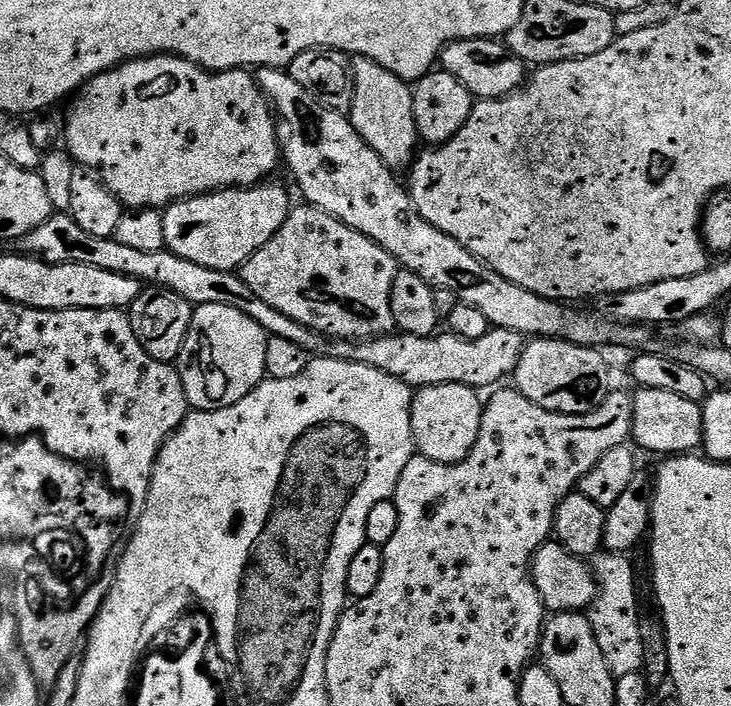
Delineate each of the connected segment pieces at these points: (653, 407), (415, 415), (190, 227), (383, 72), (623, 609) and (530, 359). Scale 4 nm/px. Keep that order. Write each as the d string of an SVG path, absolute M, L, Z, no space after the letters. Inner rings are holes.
M640 388L637 393L632 396L634 418L631 435L637 449L645 448L648 452L657 452L660 458L667 458L677 454L695 453L703 445L704 410L697 401L682 398L682 394L670 394L670 390Z
M439 384L419 389L412 397L412 442L421 456L443 464L462 462L478 442L484 404L481 393L461 384Z
M261 182L251 188L221 188L219 192L207 192L205 196L189 196L163 209L166 226L166 249L178 254L178 258L186 258L190 262L198 262L198 266L206 266L210 270L236 272L252 255L278 230L282 230L282 222L286 222L290 211L288 192L280 184Z
M363 58L353 59L350 71L353 79L350 119L354 130L358 130L358 134L366 142L366 146L370 146L370 150L374 150L374 154L378 154L378 158L382 158L382 162L387 168L391 168L397 174L403 173L403 168L404 171L411 169L412 162L418 155L416 144L419 145L421 139L414 122L414 98L409 81L390 74L390 70L378 66L378 62Z
M601 550L590 558L590 567L596 576L597 594L588 617L602 647L613 675L622 677L643 669L645 650L648 647L638 614L638 592L636 590L636 574L633 564L625 553Z
M532 338L527 341L518 358L514 387L530 402L558 414L581 416L592 412L614 391L612 372L603 351L592 346L571 344L559 338Z

